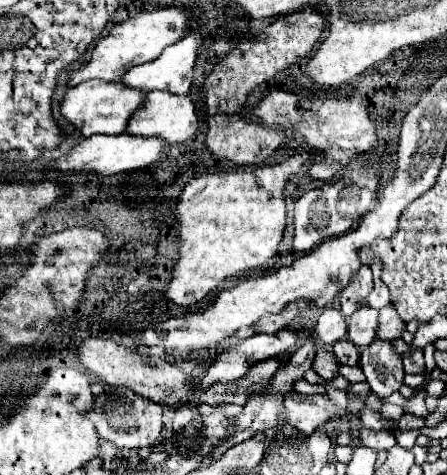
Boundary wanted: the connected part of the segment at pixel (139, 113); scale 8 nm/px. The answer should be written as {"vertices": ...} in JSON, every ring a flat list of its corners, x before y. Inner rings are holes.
{"vertices":[[150,91,146,95,146,105,132,113,124,133,130,133,134,137,138,135,140,137,162,137,162,141,166,141,168,145,174,145,174,143,184,143,192,139,196,131,198,131,198,117,194,111,194,99,190,95,178,97,178,95,170,95,162,91]]}

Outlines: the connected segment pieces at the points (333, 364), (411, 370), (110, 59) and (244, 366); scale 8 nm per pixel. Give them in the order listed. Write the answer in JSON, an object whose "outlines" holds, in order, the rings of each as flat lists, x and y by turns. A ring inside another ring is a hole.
{"outlines":[[[320,349,316,353,316,359,314,359,314,365,312,369,324,377,324,379,334,379,338,375,338,361,336,357,332,355,332,351,326,351,326,349]],[[415,348,411,354,402,360,404,367,404,383,408,386,417,387,424,381,425,378,425,363,423,350],[410,375,410,381,406,381,406,377]],[[182,7,160,9,152,13,140,13,120,25,114,25,106,37,102,37,92,49,92,57,86,59,76,71,68,73,68,87,74,87,82,81,102,79,102,81,120,81,124,73,140,63,156,59,164,47,182,39,188,31,188,17]],[[282,329,276,334,255,334,232,347,230,351,218,355,218,359,200,379,198,387,204,391,214,383,240,379,256,362,275,357,278,353,288,353,295,345,296,333,292,329]]]}

